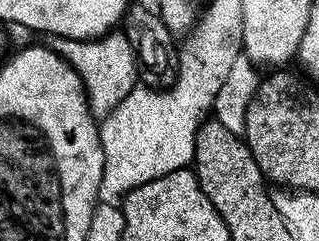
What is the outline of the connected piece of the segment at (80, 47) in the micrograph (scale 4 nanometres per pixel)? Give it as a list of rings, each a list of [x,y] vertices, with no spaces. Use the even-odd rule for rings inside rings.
[[[108,32],[99,40],[76,40],[56,38],[53,49],[74,68],[82,79],[87,93],[91,115],[103,120],[112,110],[138,86],[139,64],[135,53],[122,32]]]

